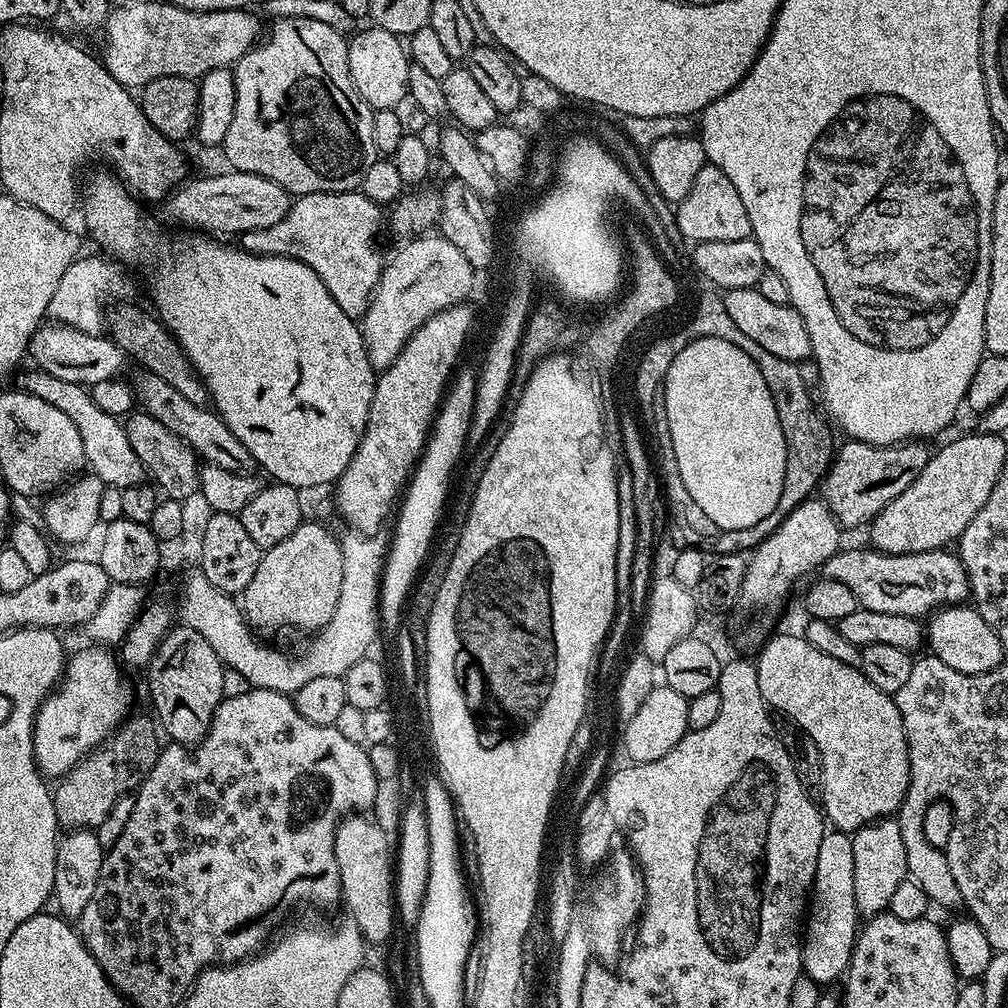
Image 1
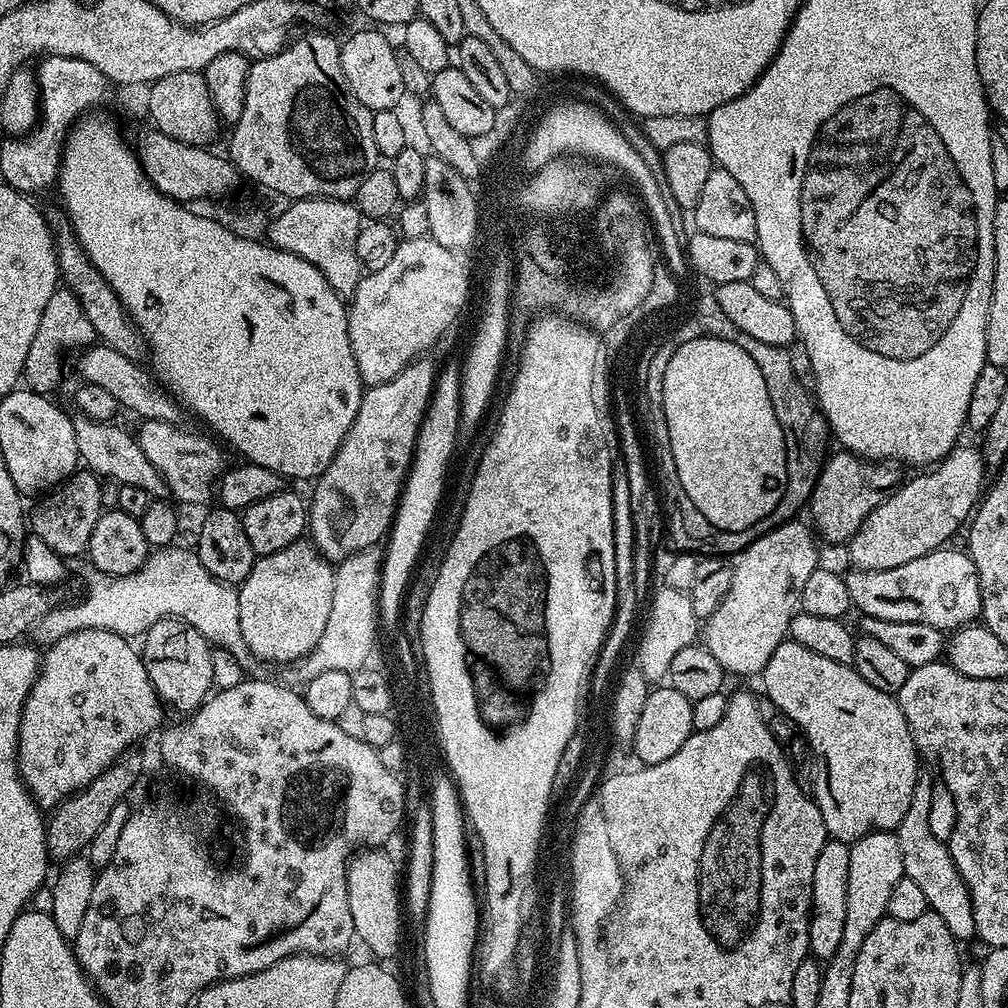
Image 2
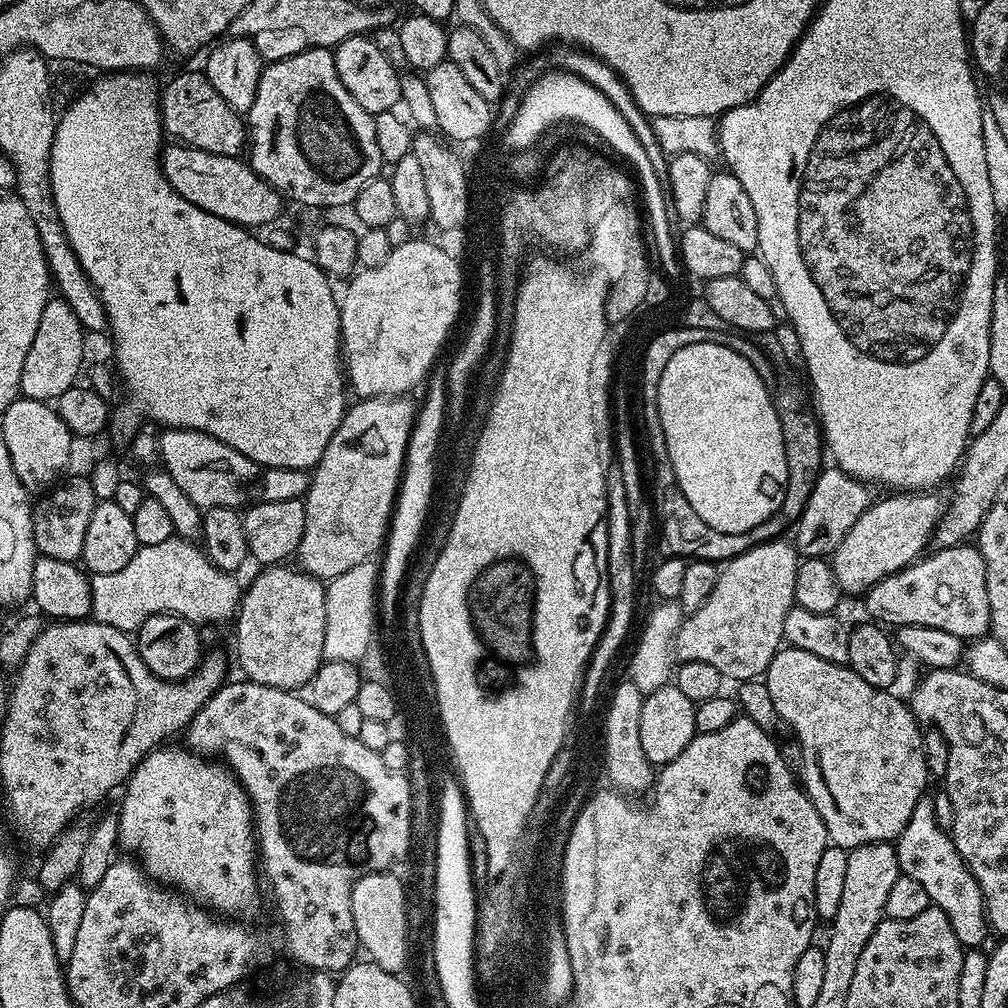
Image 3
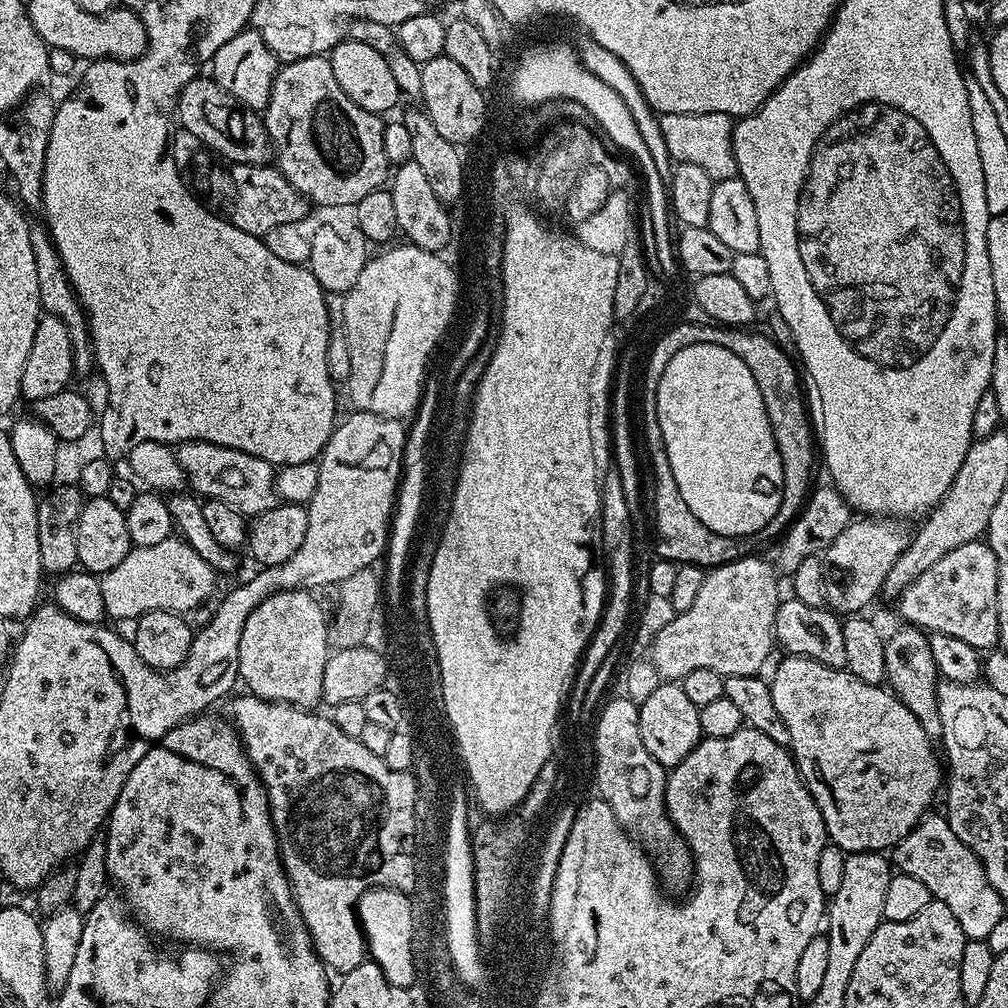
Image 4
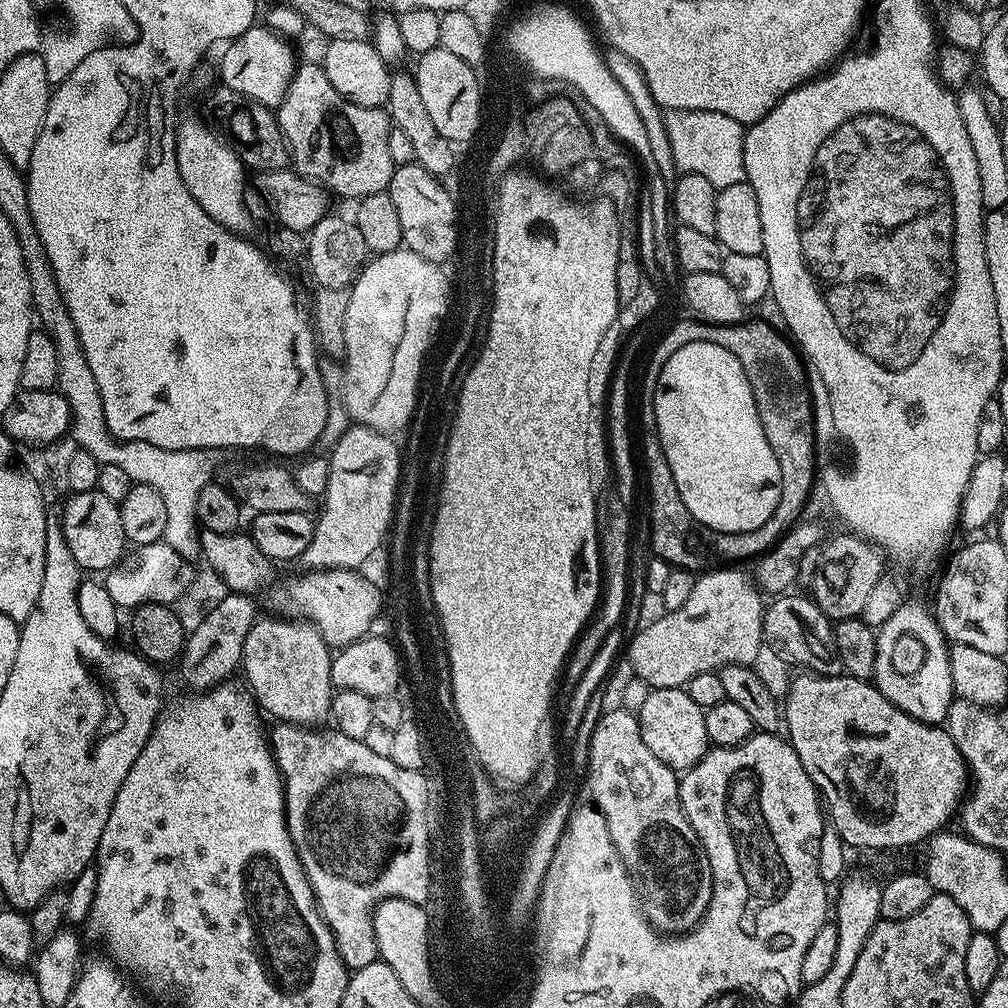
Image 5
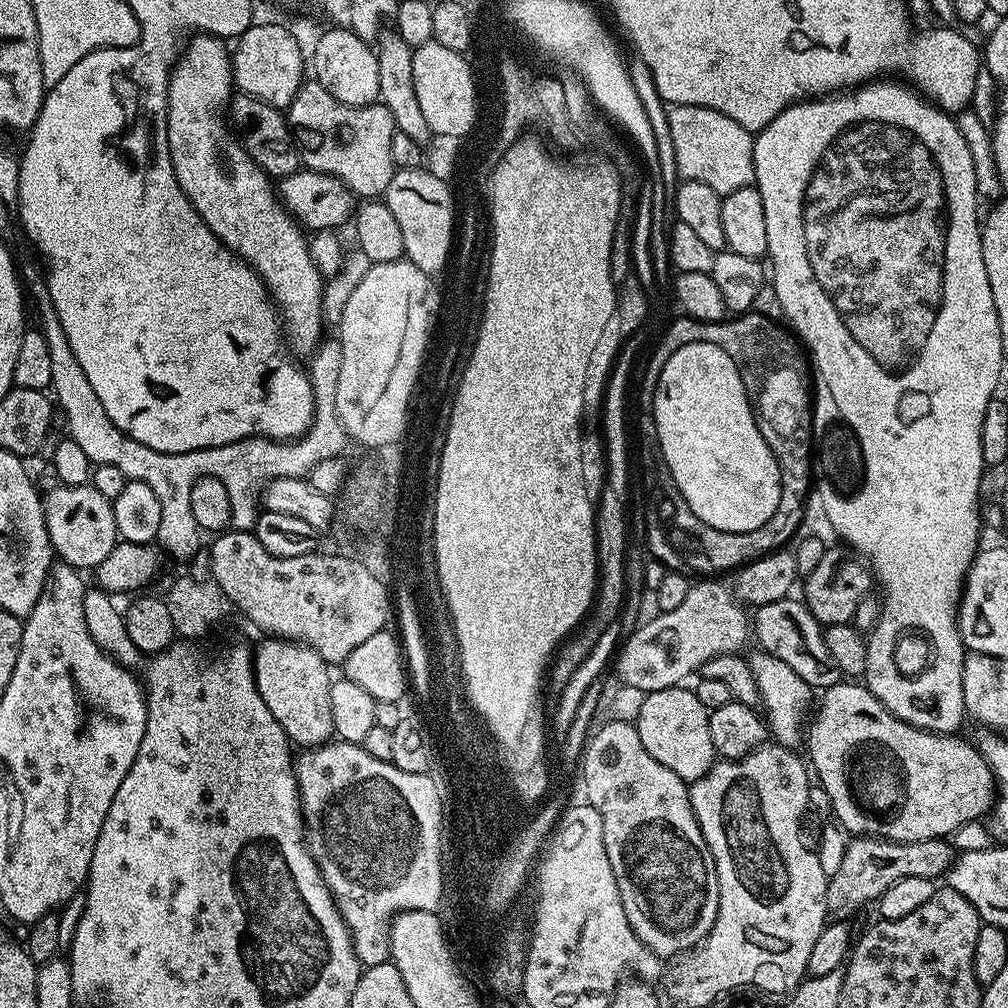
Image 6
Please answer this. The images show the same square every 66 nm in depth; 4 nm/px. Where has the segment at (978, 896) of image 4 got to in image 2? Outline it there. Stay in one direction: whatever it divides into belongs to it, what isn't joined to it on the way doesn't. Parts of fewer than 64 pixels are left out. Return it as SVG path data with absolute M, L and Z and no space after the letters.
M921 778L916 781L914 798L910 802L910 810L906 810L906 818L902 818L900 827L895 829L898 842L902 846L902 866L904 875L909 876L912 881L922 890L922 895L926 897L929 909L950 926L950 934L958 942L973 939L976 936L976 927L974 926L974 906L970 902L970 894L966 882L962 882L962 874L958 874L958 866L954 866L954 858L950 854L947 843L943 839L936 837L936 832L932 829L932 788L926 782L927 779Z

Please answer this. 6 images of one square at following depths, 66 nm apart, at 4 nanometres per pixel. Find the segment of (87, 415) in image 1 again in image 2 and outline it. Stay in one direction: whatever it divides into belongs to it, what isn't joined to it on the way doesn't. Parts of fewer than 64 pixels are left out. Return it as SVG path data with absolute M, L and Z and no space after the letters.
M79 412L73 413L71 419L76 434L79 459L89 471L95 472L103 479L116 480L115 483L119 485L141 487L153 499L167 499L169 497L170 493L165 479L151 465L146 454L142 453L140 443L133 433L132 435L128 434L124 429L118 427L117 423L99 423L97 420L86 418Z

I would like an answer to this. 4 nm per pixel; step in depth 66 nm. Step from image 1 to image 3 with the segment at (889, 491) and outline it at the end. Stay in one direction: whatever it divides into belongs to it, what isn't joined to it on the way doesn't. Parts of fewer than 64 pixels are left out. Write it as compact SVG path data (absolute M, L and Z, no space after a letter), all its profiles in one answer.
M828 466L821 471L814 482L814 490L806 502L804 512L794 525L794 543L799 555L804 558L828 558L836 547L850 534L850 526L862 518L862 514L873 504L869 485L863 480L855 480L850 474L835 466Z

